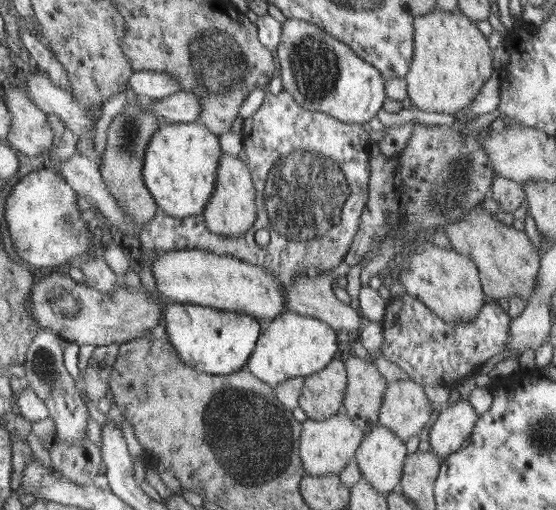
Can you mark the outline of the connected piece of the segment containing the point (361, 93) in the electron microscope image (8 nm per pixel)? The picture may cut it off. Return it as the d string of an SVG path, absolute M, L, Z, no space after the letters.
M287 19L279 45L281 82L304 109L318 111L348 124L369 123L386 100L385 78L372 63L312 22Z

